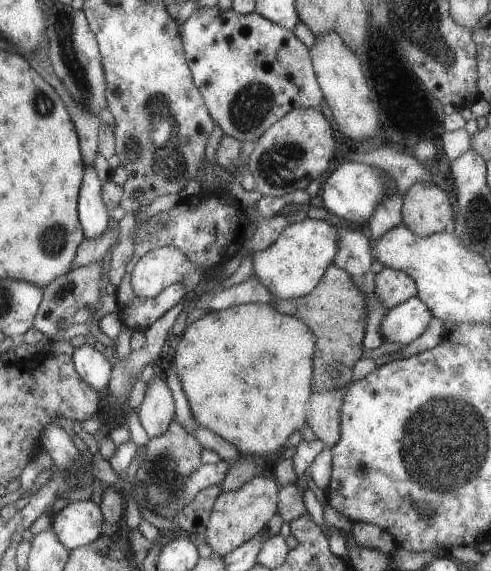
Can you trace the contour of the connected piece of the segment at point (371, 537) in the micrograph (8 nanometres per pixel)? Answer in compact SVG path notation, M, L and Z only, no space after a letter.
M363 521L352 522L349 533L358 548L365 547L379 550L385 555L395 553L395 550L398 549L397 544L395 544L392 535L388 531L371 523Z

